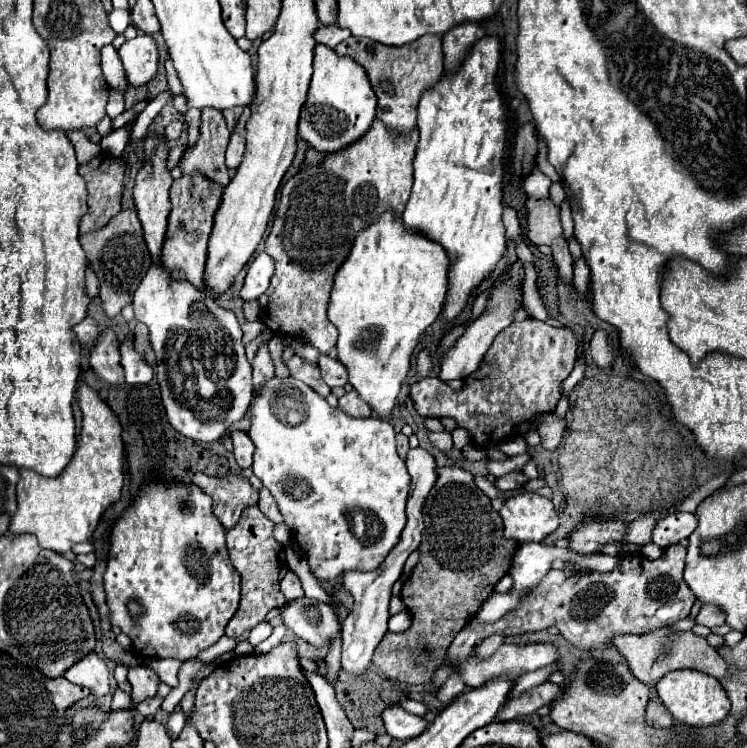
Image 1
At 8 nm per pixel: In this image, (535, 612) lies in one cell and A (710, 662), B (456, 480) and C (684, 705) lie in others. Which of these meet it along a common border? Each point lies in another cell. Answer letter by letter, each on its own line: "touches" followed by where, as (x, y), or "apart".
A: touches (638, 634)
B: touches (447, 648)
C: apart

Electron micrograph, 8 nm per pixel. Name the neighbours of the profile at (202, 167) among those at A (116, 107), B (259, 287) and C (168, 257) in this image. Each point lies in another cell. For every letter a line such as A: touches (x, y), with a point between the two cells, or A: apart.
A: apart
B: apart
C: touches (204, 177)

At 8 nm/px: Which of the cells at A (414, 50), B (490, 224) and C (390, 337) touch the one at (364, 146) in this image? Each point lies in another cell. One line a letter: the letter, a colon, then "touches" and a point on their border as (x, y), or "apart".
A: touches (391, 131)
B: touches (412, 172)
C: touches (339, 269)

